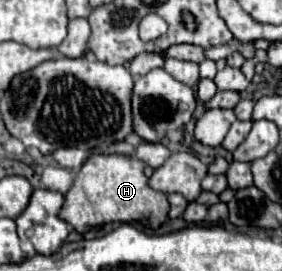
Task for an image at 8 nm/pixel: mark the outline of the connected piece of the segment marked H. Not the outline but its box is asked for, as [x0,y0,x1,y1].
[60,154,168,234]

